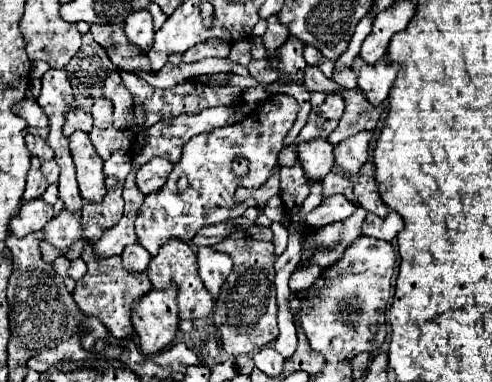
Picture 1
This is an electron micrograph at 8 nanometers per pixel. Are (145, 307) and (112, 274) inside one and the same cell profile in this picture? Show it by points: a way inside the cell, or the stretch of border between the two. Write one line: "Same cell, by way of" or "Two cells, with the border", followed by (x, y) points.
Two cells, with the border (134, 337), (133, 324), (130, 320), (133, 303), (138, 301), (138, 298), (141, 298), (152, 288)

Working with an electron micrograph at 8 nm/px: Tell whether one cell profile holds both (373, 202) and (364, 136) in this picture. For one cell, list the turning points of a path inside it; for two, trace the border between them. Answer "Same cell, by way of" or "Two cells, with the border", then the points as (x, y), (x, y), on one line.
Two cells, with the border (355, 178), (358, 176), (360, 168), (369, 159), (371, 159)

